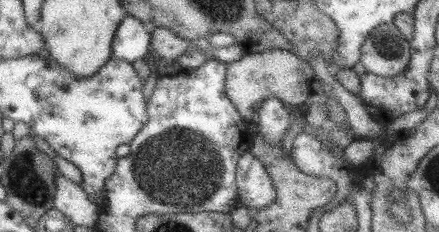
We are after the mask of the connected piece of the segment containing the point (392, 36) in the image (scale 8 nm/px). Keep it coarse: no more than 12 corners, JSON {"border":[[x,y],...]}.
{"border":[[392,23],[377,25],[359,63],[380,78],[403,74],[409,43]]}

